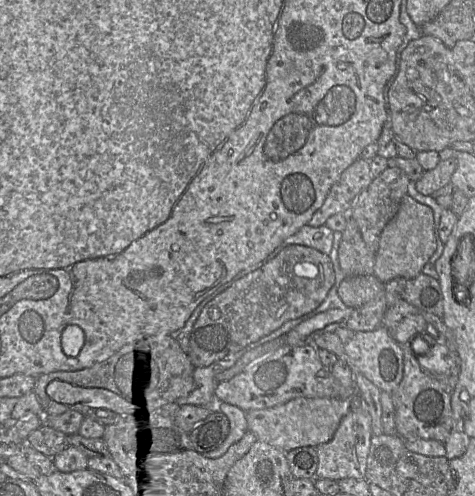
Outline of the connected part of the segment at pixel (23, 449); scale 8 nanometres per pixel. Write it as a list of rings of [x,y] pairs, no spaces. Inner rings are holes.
[[[25,442],[20,443],[18,452],[4,460],[4,462],[31,479],[51,474],[55,470],[52,458],[37,451]]]

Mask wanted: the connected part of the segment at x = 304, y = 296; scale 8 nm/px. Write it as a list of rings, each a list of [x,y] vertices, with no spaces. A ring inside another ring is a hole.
[[[292,244],[260,269],[217,294],[203,308],[189,337],[188,356],[194,367],[206,367],[277,330],[285,322],[316,309],[335,283],[329,255]]]

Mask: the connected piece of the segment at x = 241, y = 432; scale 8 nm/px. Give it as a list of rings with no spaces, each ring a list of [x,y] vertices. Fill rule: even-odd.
[[[215,400],[210,408],[211,411],[223,413],[229,420],[229,433],[224,441],[216,449],[201,454],[205,458],[216,459],[223,456],[233,444],[242,439],[248,431],[248,424],[246,412],[238,406]]]

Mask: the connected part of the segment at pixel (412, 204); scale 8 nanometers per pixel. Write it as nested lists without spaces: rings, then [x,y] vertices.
[[[406,194],[401,200],[396,215],[381,233],[373,274],[382,283],[400,277],[414,278],[422,272],[424,265],[429,261],[436,248],[432,209]]]

